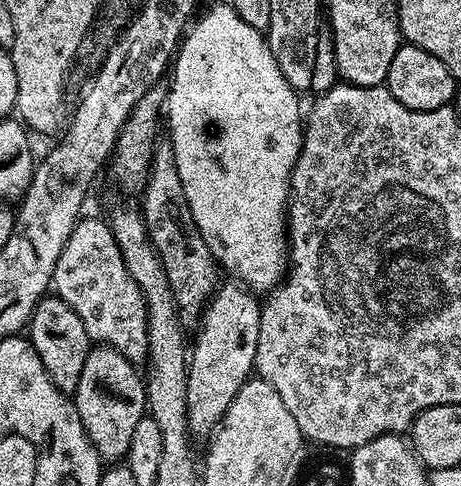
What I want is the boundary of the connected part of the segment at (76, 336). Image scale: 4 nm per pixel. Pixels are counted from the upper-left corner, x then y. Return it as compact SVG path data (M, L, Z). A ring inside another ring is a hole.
M48 294L39 301L30 318L29 339L37 350L37 358L41 358L49 378L53 378L53 382L61 391L74 394L77 384L81 382L85 358L93 347L93 341L89 338L81 318L77 318L75 311L60 296Z

